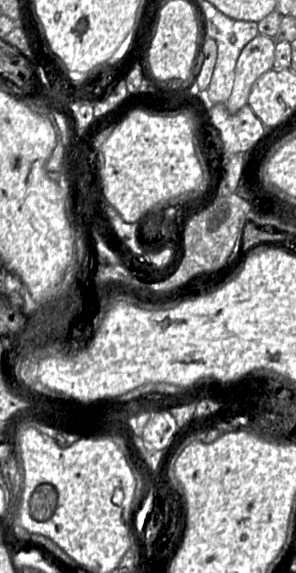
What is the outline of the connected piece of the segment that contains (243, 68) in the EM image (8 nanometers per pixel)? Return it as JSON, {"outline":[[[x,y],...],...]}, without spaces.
{"outline":[[[258,34],[242,49],[235,67],[232,93],[226,101],[230,114],[236,114],[248,104],[254,82],[273,67],[275,45],[273,38]]]}

